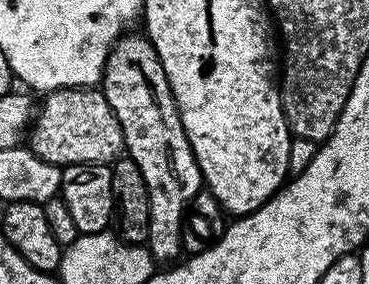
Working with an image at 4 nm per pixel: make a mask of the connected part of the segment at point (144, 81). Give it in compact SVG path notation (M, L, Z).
M125 32L112 44L112 50L104 64L102 88L106 95L106 103L110 103L114 115L118 115L118 123L122 123L127 156L131 157L134 163L138 163L138 171L142 171L142 179L146 179L146 191L150 191L150 231L146 248L157 262L172 263L181 256L184 244L180 228L192 200L201 192L202 178L196 156L190 147L190 139L182 127L182 119L174 95L170 91L166 71L147 36L143 32L132 32Z

